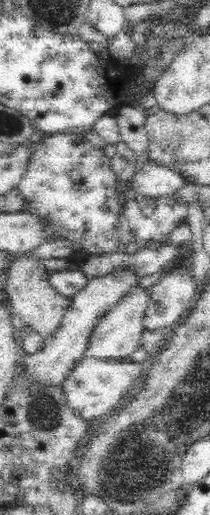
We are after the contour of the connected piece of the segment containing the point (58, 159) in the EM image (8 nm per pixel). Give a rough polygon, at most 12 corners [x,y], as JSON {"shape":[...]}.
{"shape":[[83,134],[35,143],[21,211],[71,266],[163,243],[180,197],[143,197]]}

